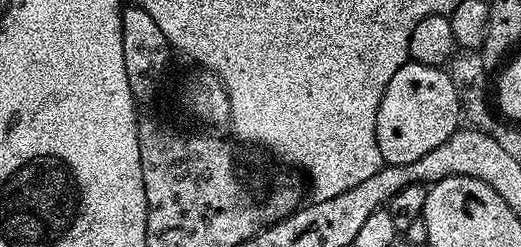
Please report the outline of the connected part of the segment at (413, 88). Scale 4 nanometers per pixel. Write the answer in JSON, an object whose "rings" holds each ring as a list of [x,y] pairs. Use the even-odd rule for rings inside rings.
{"rings":[[[403,64],[390,78],[378,106],[376,137],[385,165],[418,162],[422,154],[442,146],[461,127],[460,100],[444,68]]]}

